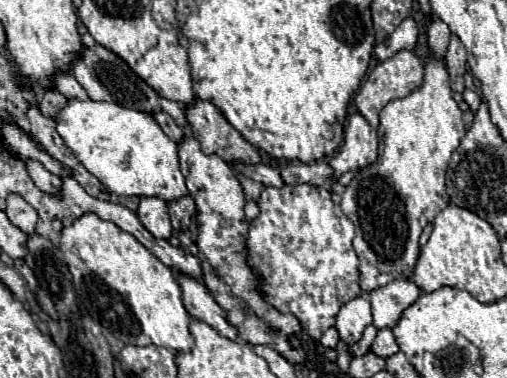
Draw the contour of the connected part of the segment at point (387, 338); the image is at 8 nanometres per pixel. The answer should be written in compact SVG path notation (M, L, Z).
M384 328L384 330L378 330L374 342L372 342L372 352L380 358L390 358L392 354L396 354L400 348L396 344L396 338L392 334L390 328Z

